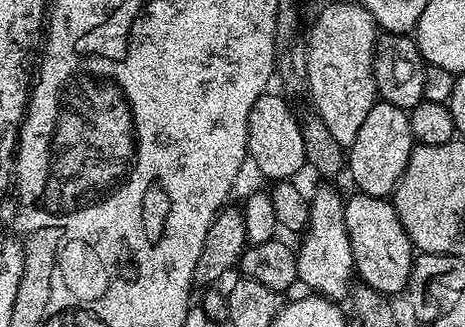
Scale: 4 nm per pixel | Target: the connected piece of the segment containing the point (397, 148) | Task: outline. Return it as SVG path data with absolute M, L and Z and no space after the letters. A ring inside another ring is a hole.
M377 100L370 112L366 112L366 120L363 121L362 128L358 128L354 144L346 150L346 170L348 174L352 173L352 178L356 181L355 189L361 194L387 199L395 190L410 160L413 147L408 111Z

